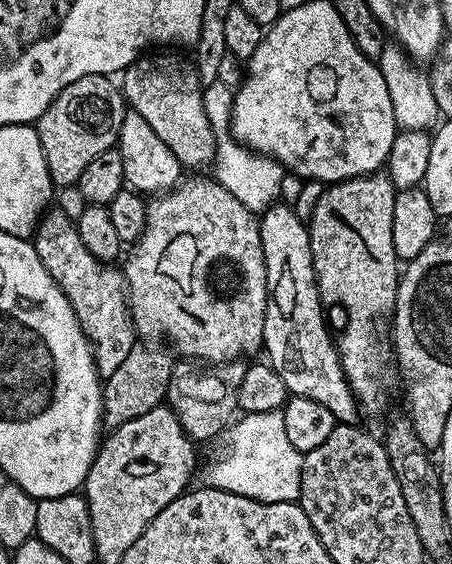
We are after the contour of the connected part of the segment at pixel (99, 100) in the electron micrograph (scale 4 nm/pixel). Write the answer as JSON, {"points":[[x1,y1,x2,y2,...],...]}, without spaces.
{"points":[[89,73,75,83,63,87,49,104,47,111,35,122,39,143,43,143,43,155,54,186,76,186,83,171,103,151,114,148,119,127,127,112,127,102,118,86,113,85,104,73]]}

